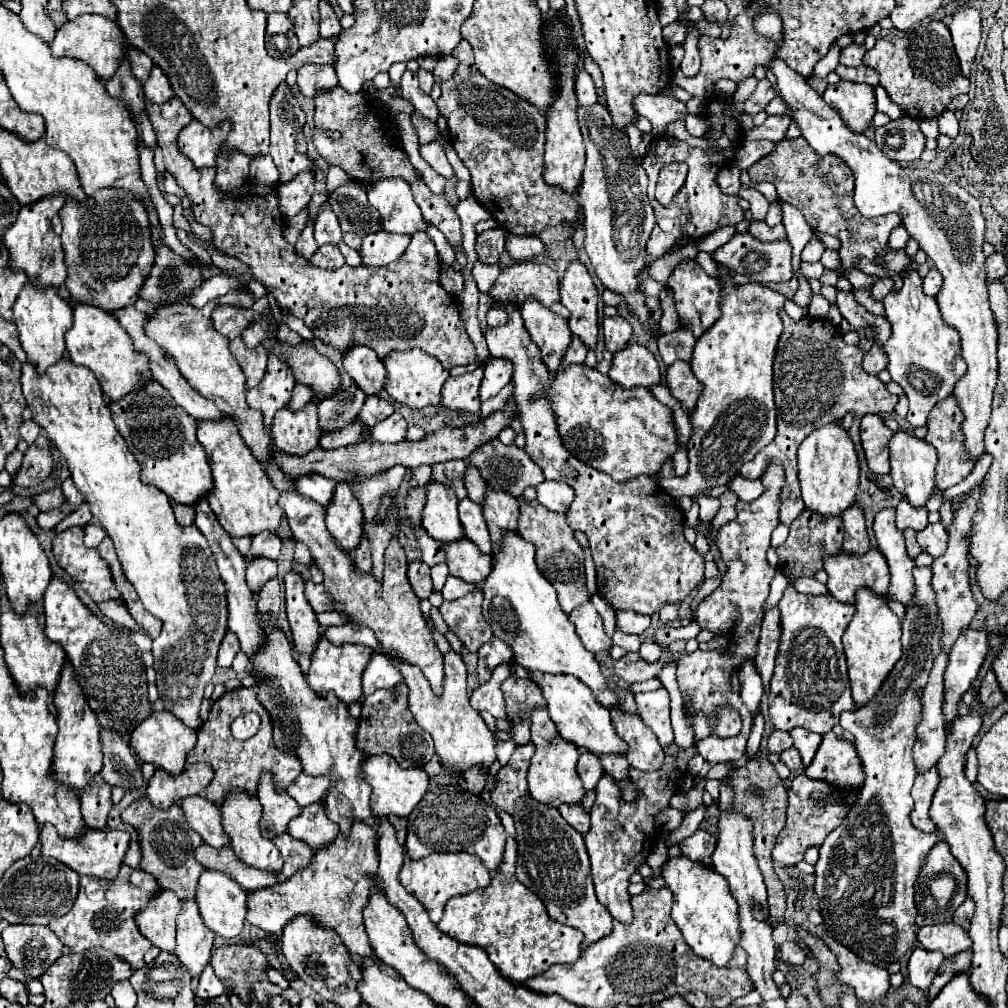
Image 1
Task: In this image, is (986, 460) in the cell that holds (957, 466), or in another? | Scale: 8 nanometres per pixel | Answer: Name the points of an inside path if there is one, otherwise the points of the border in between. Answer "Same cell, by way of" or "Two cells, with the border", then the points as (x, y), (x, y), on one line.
Two cells, with the border (943, 491), (943, 489), (948, 489), (964, 480), (973, 470), (973, 465)

